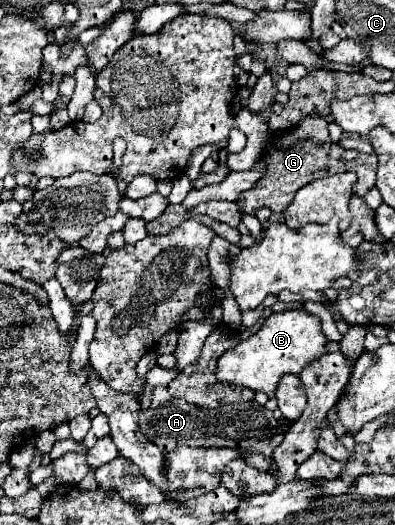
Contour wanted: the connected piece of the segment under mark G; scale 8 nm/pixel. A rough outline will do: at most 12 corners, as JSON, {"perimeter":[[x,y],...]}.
{"perimeter":[[306,116],[276,130],[262,178],[236,206],[284,212],[298,188],[354,172],[354,194],[376,182],[374,154],[330,156],[328,120]]}

